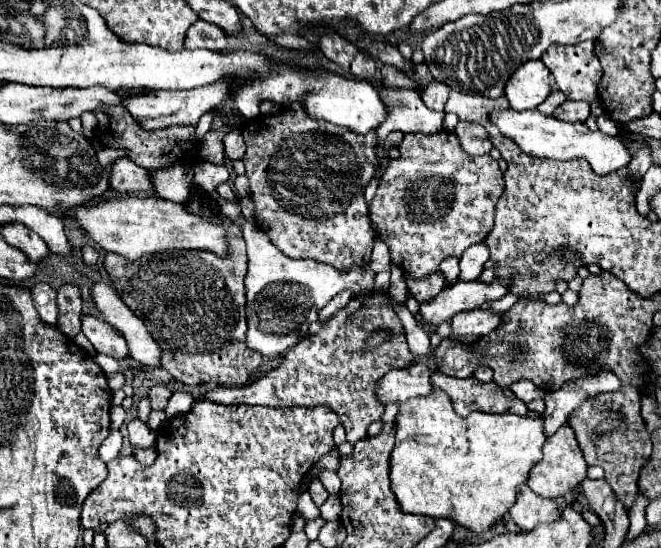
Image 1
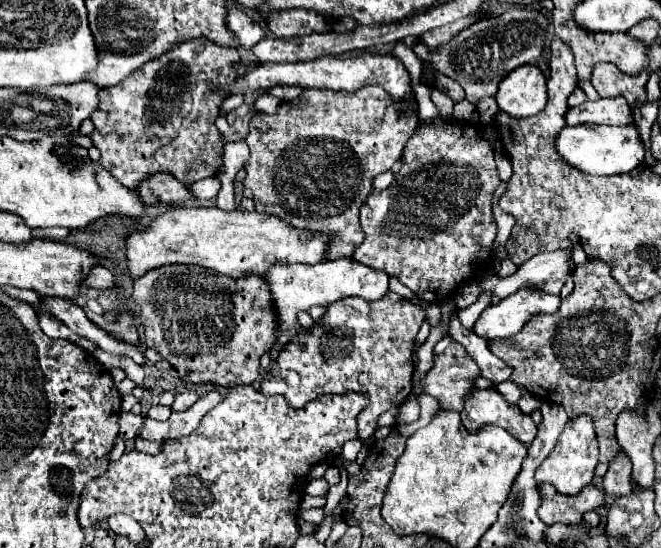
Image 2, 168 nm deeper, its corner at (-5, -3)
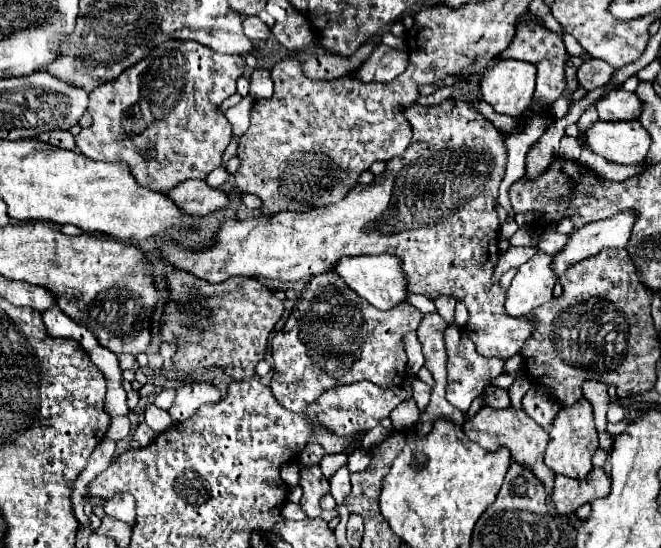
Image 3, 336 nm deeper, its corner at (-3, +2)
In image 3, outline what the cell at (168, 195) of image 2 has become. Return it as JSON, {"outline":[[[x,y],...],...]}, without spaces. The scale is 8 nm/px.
{"outline":[[[205,180],[181,182],[169,192],[169,198],[177,202],[181,210],[195,216],[209,216],[217,210],[225,210],[231,198],[215,188],[211,188]]]}

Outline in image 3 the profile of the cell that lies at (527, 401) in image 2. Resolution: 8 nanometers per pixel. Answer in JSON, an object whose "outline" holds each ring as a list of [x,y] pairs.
{"outline":[[[489,386],[489,388],[485,390],[485,404],[487,404],[487,406],[501,406],[501,408],[507,408],[507,406],[511,406],[511,400],[509,400],[507,390]]]}

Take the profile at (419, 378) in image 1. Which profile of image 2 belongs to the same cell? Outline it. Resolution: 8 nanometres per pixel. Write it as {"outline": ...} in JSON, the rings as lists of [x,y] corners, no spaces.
{"outline":[[[457,341],[437,355],[435,361],[423,377],[423,393],[435,397],[443,409],[461,411],[465,393],[471,391],[473,379],[479,377],[479,367]]]}

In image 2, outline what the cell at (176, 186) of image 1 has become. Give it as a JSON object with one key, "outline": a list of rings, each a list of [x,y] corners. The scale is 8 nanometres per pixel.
{"outline":[[[207,177],[207,179],[201,179],[199,183],[191,183],[187,185],[187,189],[191,191],[193,199],[197,201],[205,201],[205,199],[213,199],[219,189],[221,189],[221,181],[217,177]]]}

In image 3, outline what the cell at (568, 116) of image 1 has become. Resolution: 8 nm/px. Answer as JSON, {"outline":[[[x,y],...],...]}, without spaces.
{"outline":[[[619,88],[597,102],[597,112],[599,120],[639,120],[643,102],[637,98],[637,94]]]}

